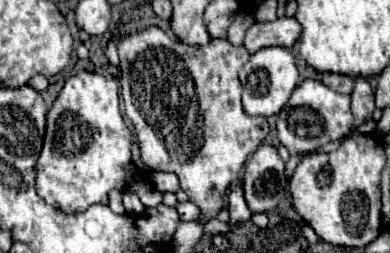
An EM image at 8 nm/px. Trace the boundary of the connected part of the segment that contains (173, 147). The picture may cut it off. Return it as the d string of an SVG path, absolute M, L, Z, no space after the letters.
M157 26L121 36L117 50L121 60L121 96L125 114L135 126L141 160L153 172L173 172L179 176L189 200L201 208L203 216L199 224L215 218L223 208L223 196L231 180L237 178L247 156L253 154L269 134L269 124L263 116L251 118L241 108L239 70L249 60L247 50L233 46L229 40L211 40L207 46L187 46Z

